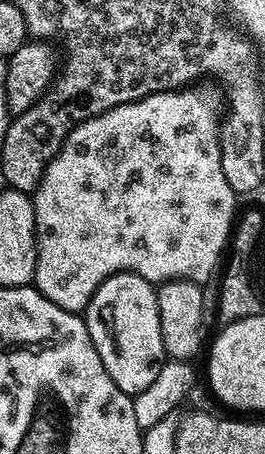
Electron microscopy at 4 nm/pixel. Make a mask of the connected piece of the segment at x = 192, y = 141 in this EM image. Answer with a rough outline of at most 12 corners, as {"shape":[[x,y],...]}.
{"shape":[[156,92],[69,131],[32,287],[202,285],[239,196],[217,112]]}

